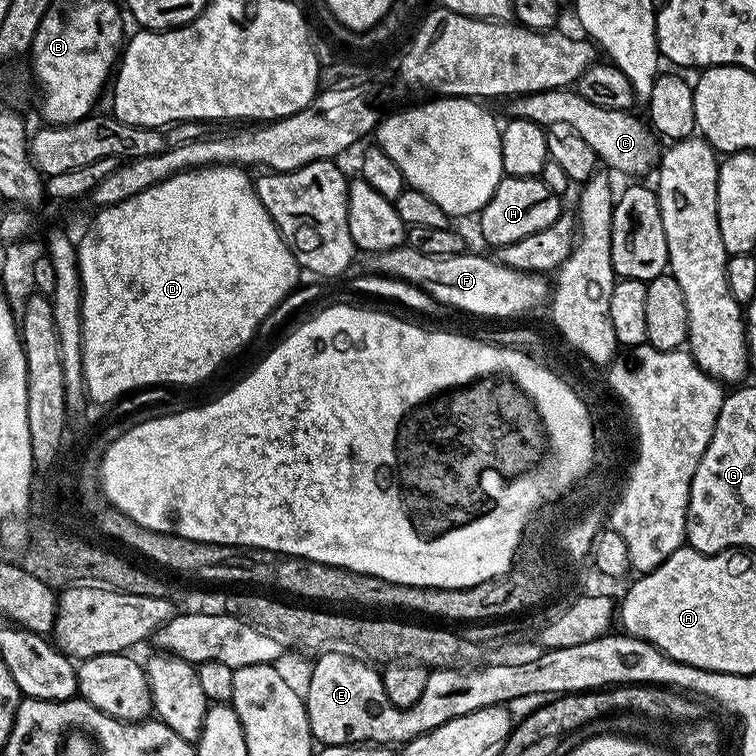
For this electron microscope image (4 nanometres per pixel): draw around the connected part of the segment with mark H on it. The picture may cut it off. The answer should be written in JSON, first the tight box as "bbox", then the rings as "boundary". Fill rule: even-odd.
{"bbox":[478,176,562,249],"boundary":[[[506,176],[498,182],[490,202],[478,213],[480,236],[493,249],[518,242],[518,238],[527,238],[529,234],[538,234],[546,230],[562,215],[561,197],[546,182],[534,176]]]}

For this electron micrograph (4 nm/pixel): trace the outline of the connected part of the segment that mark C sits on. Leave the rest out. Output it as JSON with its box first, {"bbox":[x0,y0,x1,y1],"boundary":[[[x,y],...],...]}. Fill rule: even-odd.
{"bbox":[508,88,662,178],"boundary":[[[555,88],[545,92],[532,92],[528,96],[517,96],[509,99],[508,116],[518,120],[529,120],[541,126],[565,124],[584,139],[590,150],[601,161],[604,160],[616,172],[625,172],[628,178],[644,178],[657,167],[662,155],[662,144],[657,133],[643,119],[632,116],[631,111],[606,110],[606,106],[594,106],[586,102],[574,90]],[[660,143],[660,144],[659,144]],[[652,168],[652,169],[651,169]]]}

